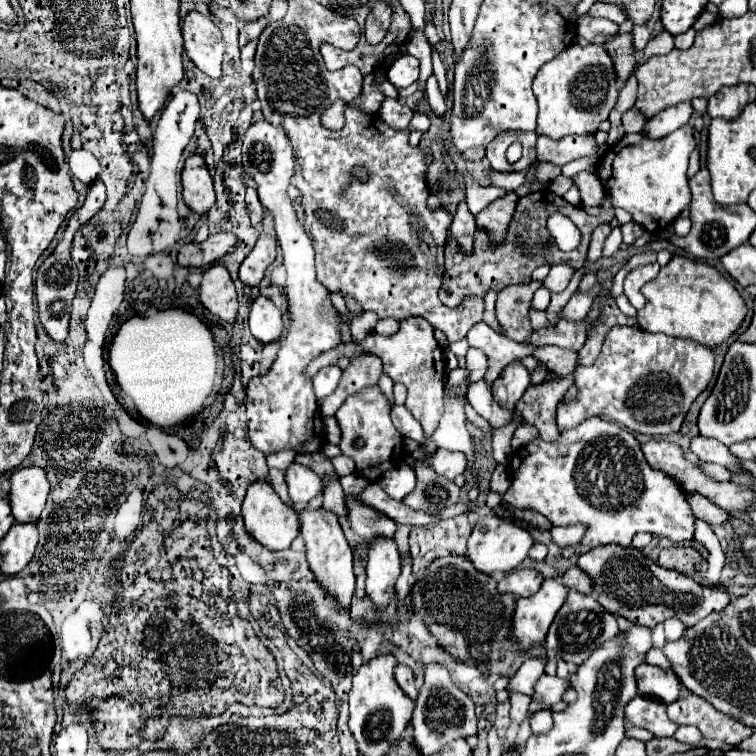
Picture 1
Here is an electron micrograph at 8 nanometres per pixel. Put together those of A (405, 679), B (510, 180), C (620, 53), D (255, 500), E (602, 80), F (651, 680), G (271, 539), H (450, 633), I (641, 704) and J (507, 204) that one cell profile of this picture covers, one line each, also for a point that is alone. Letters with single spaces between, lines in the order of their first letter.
A
B
C
D G
E
F
H
I
J

